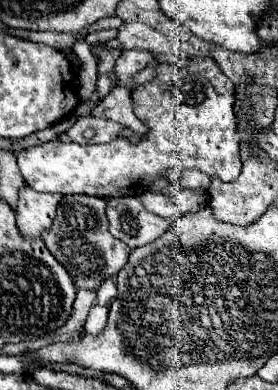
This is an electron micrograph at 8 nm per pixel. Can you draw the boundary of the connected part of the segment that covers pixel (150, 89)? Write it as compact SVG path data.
M211 56L191 58L187 66L175 66L169 62L155 62L155 78L143 86L137 86L133 96L133 110L141 122L149 126L149 132L141 142L129 144L127 140L111 140L107 144L75 144L75 142L45 142L31 146L17 156L17 164L25 184L39 192L61 192L61 194L89 194L99 198L113 196L139 196L157 178L165 176L171 168L201 170L209 176L219 176L223 182L235 180L241 172L239 160L239 130L233 112L235 86L219 70L219 64Z

